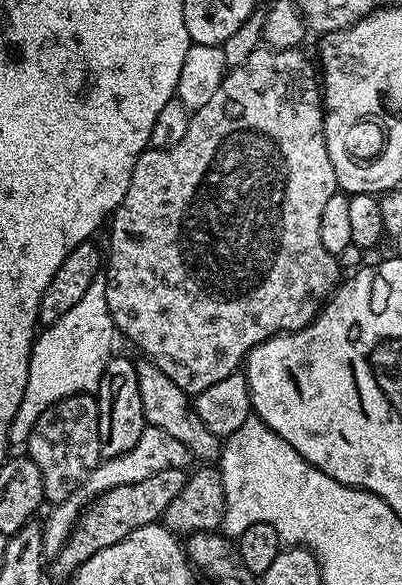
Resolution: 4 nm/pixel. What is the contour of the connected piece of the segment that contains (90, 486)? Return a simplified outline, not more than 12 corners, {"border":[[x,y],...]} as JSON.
{"border":[[146,426],[127,454],[102,459],[44,521],[43,550],[55,557],[92,502],[115,486],[188,469],[189,448]]}

